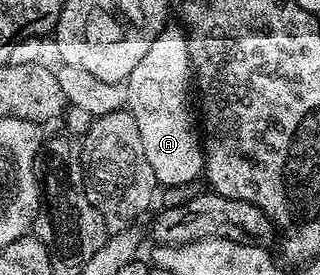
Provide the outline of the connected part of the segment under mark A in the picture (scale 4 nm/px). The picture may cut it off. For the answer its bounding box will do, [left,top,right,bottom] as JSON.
[126,23,204,186]

